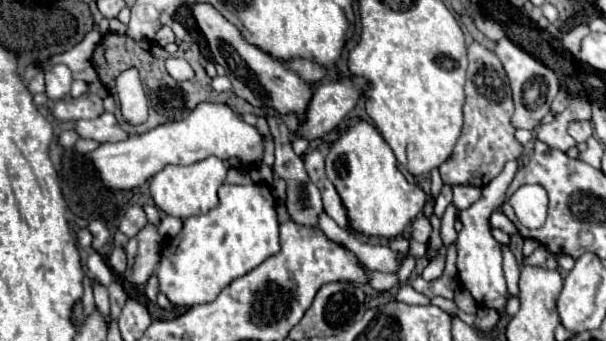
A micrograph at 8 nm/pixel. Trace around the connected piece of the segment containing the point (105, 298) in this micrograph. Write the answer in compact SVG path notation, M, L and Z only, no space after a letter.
M95 284L93 294L95 294L97 310L101 312L101 316L105 318L105 322L107 322L107 324L111 324L111 322L113 322L113 318L111 318L111 314L109 314L109 294L107 294L107 288L103 288L101 284Z

